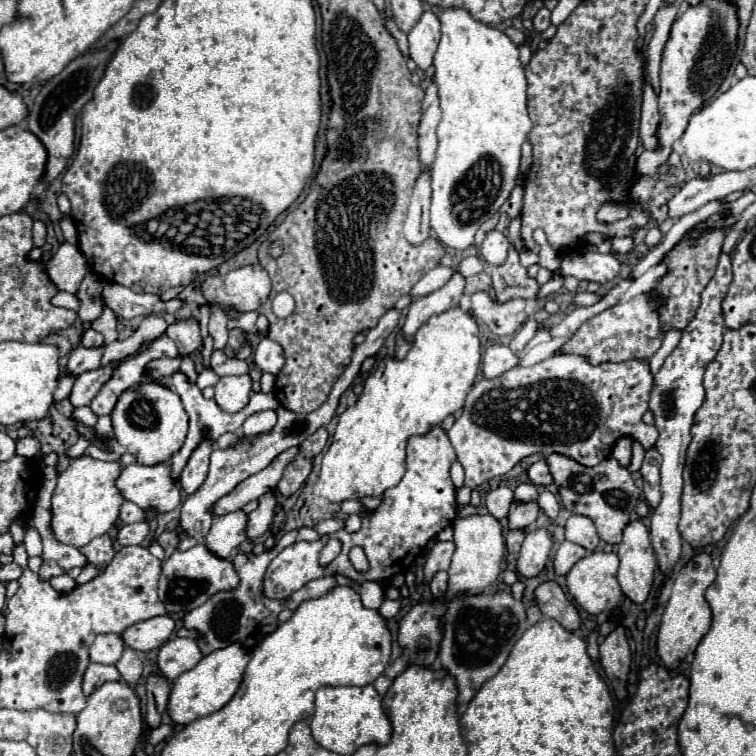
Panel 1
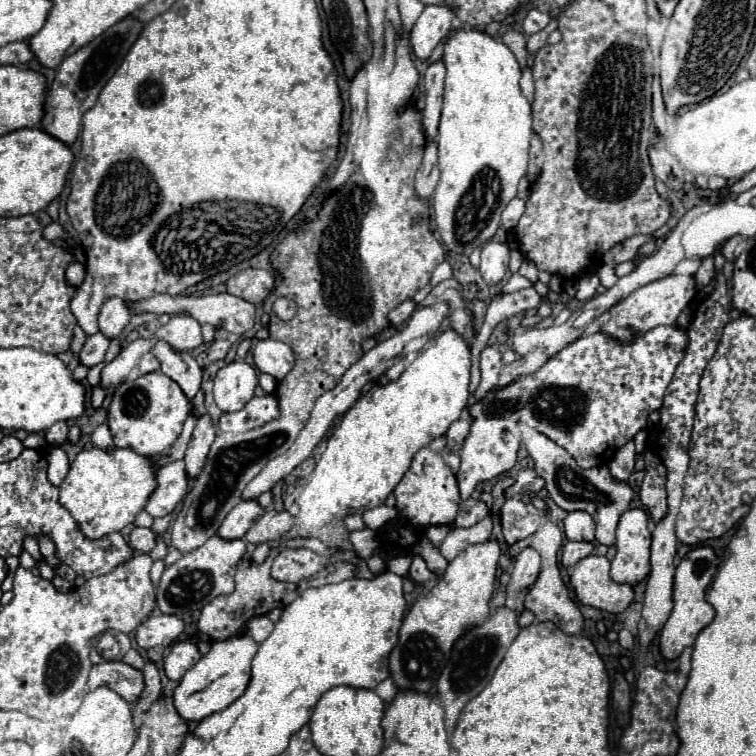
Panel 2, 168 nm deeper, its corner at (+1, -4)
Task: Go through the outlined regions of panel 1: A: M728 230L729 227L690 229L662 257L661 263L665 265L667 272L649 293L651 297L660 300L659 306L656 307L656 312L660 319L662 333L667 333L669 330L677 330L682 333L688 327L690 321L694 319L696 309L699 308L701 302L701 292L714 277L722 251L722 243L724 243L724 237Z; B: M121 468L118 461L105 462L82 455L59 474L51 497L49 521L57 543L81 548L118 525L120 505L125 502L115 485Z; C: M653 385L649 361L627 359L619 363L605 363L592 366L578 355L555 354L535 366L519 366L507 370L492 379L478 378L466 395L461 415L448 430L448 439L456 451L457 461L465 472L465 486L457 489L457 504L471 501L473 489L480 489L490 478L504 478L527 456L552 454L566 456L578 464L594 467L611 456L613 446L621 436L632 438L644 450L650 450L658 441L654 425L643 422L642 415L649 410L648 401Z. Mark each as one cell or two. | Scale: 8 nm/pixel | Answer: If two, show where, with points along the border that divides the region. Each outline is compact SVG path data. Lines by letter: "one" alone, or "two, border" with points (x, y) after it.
A: one
B: one
C: one

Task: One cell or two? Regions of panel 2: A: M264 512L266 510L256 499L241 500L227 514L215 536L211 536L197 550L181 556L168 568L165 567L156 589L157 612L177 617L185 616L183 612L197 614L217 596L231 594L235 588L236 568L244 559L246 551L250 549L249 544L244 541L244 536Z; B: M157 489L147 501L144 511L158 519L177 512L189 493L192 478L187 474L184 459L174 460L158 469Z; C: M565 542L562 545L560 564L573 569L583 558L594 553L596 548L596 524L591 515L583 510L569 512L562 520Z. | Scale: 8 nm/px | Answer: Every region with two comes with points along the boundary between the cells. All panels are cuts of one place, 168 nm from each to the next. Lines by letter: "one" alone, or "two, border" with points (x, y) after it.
A: two, border (217, 534), (226, 539), (237, 537), (243, 539)
B: one
C: two, border (565, 540), (584, 539), (593, 541)

